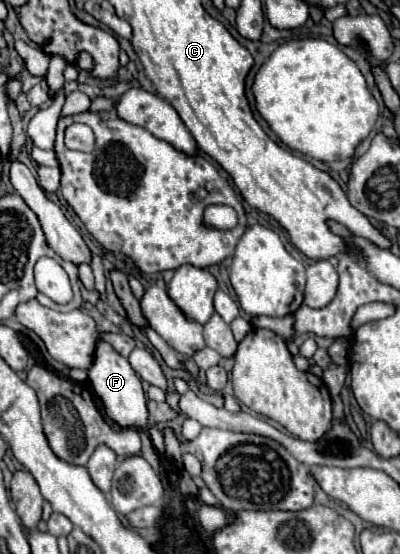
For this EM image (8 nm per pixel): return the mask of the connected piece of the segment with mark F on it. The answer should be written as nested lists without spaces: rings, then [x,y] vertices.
[[[98,343],[94,367],[90,367],[90,371],[88,371],[88,379],[92,383],[94,393],[100,397],[108,419],[112,419],[118,427],[122,427],[122,429],[128,429],[128,427],[144,429],[148,425],[150,411],[148,411],[148,405],[146,405],[142,381],[138,379],[136,371],[128,363],[128,359],[118,355],[108,343]]]

